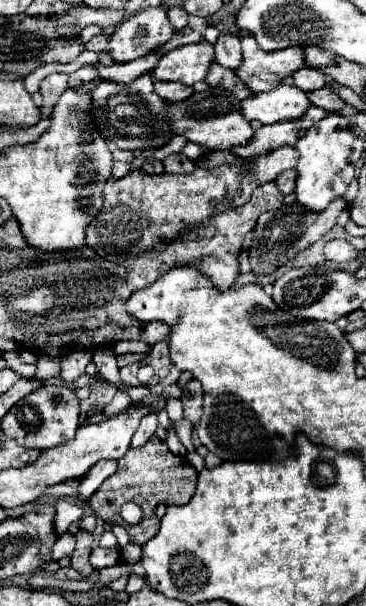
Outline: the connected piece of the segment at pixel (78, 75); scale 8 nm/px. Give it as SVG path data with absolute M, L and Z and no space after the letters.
M86 65L82 69L78 69L76 73L72 73L68 77L68 87L80 87L80 85L86 85L90 81L94 81L98 77L98 71L92 67L92 65Z

